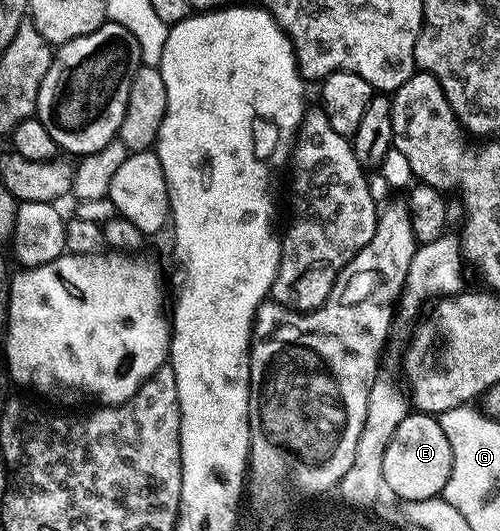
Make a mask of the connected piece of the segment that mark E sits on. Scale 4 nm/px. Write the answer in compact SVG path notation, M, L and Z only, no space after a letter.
M409 412L397 425L386 445L381 475L386 478L386 483L401 503L411 504L437 497L444 489L451 467L450 440L446 440L446 432L442 432L439 417Z

